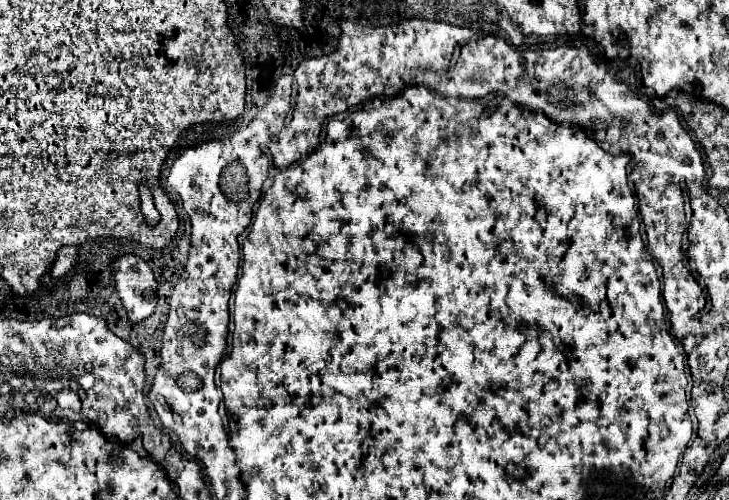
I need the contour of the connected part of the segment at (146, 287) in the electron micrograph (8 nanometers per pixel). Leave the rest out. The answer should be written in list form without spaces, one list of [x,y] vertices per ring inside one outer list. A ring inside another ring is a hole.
[[[128,254],[118,258],[112,264],[112,270],[114,270],[116,290],[118,296],[122,298],[128,320],[132,324],[142,322],[154,312],[158,302],[156,280],[150,266],[142,258]]]

